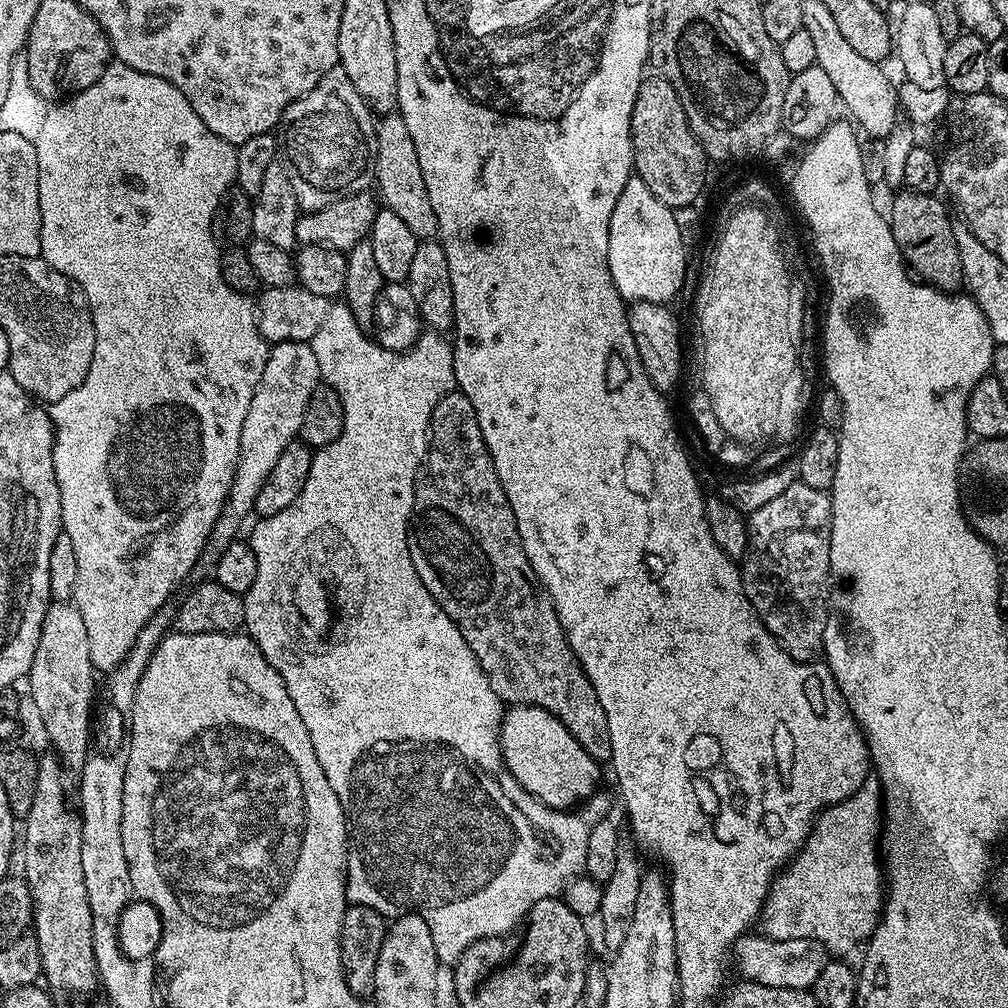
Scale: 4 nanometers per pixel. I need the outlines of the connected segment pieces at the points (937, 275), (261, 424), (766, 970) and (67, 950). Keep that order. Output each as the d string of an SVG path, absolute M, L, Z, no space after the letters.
M900 191L904 192L898 193L892 200L890 223L892 236L896 239L905 265L923 283L931 284L941 292L959 293L964 288L962 258L958 254L954 220L948 217L947 206L939 200L939 195L930 192Z
M291 340L290 342L282 342L269 347L268 361L262 370L262 378L250 398L250 406L246 410L246 418L242 422L240 457L236 463L236 473L228 491L228 499L225 500L224 508L221 509L220 516L217 518L216 524L213 525L211 535L199 556L198 564L201 569L203 567L211 569L216 565L222 550L226 550L226 546L230 546L232 541L237 539L239 532L236 531L243 526L248 512L250 516L253 511L256 496L264 488L264 485L268 483L268 475L270 470L274 470L274 462L278 462L278 454L282 454L282 450L286 450L286 446L299 437L302 418L306 414L310 398L315 394L317 388L321 387L321 384L318 358L314 358L314 350L311 343L303 340Z
M745 934L739 936L734 945L734 968L745 980L752 980L762 986L775 988L811 989L812 983L822 974L822 966L827 964L830 953L824 945L810 938L790 938L772 940L763 934Z
M55 755L39 757L38 782L34 786L34 806L30 806L30 814L22 820L22 840L24 836L22 876L27 880L28 889L32 895L32 924L41 954L42 976L44 980L48 979L47 987L57 988L60 992L73 992L76 996L84 996L87 992L97 991L98 977L92 945L90 898L86 898L86 882L82 878L80 818L73 809L72 812L68 809L68 796L64 793L64 776L66 777L65 769Z

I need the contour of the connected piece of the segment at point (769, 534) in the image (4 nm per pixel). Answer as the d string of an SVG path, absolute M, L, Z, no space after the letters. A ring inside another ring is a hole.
M799 482L791 484L783 494L778 494L766 506L758 506L747 517L748 521L748 548L744 551L742 563L739 565L740 577L746 590L746 598L754 606L754 610L762 618L766 630L791 656L801 662L812 662L823 653L824 635L826 634L826 622L828 621L828 609L830 607L830 581L832 580L832 563L830 562L830 534L832 533L832 497L828 492L814 490L814 486L806 486Z

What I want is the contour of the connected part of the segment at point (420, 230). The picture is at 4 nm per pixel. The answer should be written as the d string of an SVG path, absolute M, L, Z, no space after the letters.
M384 114L376 120L376 175L374 184L375 187L380 187L378 196L383 207L394 210L394 214L398 214L398 218L402 218L402 222L406 222L406 226L410 226L410 230L416 237L432 238L437 235L434 206L430 206L430 194L426 182L422 178L422 166L418 162L417 152L414 151L414 138L410 138L410 130L398 114Z

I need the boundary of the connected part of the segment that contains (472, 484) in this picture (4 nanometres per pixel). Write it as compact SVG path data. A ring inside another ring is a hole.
M458 390L445 391L434 406L434 414L428 427L428 451L424 453L424 462L420 465L420 471L416 478L413 512L408 530L408 544L412 565L418 574L418 578L426 586L426 590L430 590L433 598L440 603L440 609L460 627L462 638L476 656L481 670L484 671L490 682L490 690L494 690L496 697L508 706L533 704L550 714L554 714L564 723L566 730L570 730L570 734L574 734L574 738L578 738L580 745L597 762L611 761L610 730L606 722L606 710L602 710L602 702L598 702L598 694L594 694L594 686L590 682L590 678L586 678L574 650L568 645L568 639L558 622L558 614L554 610L552 600L548 597L548 593L540 587L536 575L532 573L530 558L526 558L526 550L522 546L522 538L518 534L514 510L510 510L510 502L502 490L502 482L498 482L498 474L494 470L494 462L490 458L486 442L482 438L482 430L478 426L474 406L470 406L470 398L466 398Z

